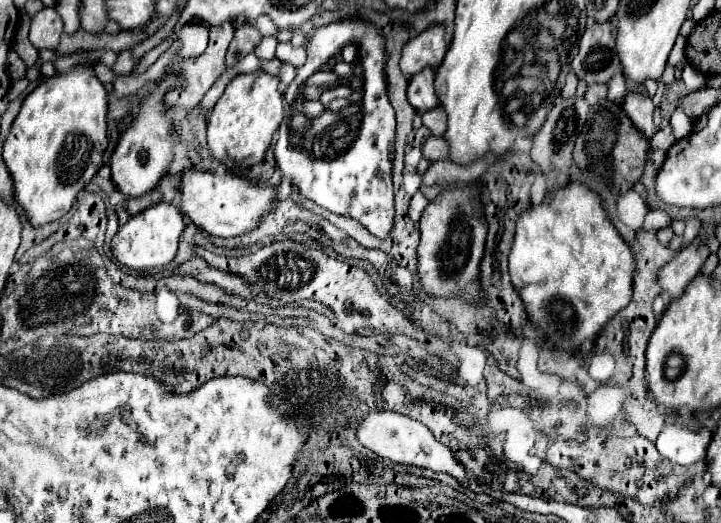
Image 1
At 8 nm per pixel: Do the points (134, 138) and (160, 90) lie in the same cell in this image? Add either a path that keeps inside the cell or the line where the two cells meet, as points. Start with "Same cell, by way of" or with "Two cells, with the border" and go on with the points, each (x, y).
Same cell, by way of (152, 116)

